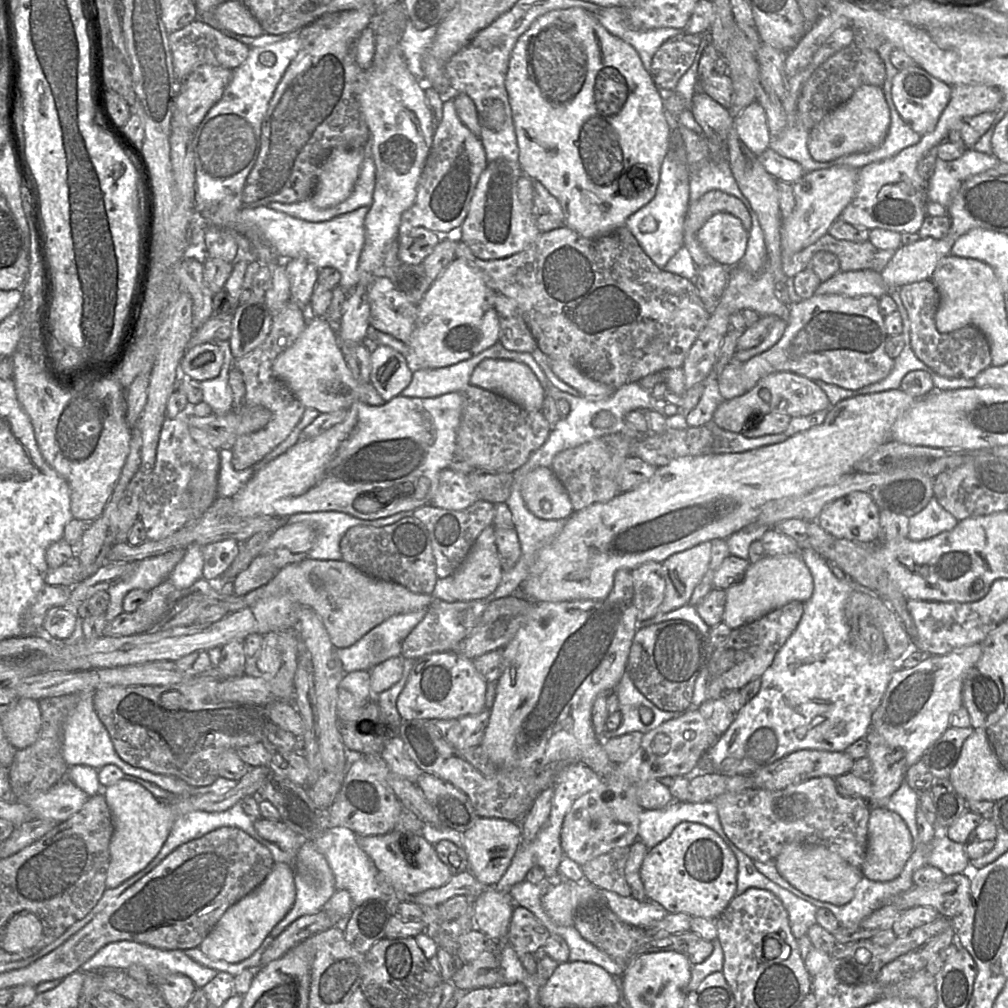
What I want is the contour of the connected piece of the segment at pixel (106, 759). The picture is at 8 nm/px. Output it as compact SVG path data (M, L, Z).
M93 691L79 693L79 701L76 707L70 712L65 720L62 733L62 755L69 767L84 765L100 770L105 765L112 764L117 766L124 774L150 782L175 796L185 798L197 795L193 794L195 787L190 786L176 777L155 774L148 770L131 766L123 761L116 753L111 738L95 711Z

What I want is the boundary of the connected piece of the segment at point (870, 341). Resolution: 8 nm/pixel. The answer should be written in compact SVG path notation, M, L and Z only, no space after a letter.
M814 294L811 298L790 305L787 326L780 340L767 351L742 364L742 379L746 392L763 377L776 372L792 372L814 381L858 390L886 378L894 366L894 359L885 350L888 338L884 317L879 311L879 299L871 296L850 297L841 294Z

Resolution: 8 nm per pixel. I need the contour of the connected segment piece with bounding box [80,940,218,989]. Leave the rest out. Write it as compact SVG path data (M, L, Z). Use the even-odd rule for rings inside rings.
M127 940L111 942L105 945L84 963L80 970L96 971L100 968L127 970L132 965L144 967L150 975L183 974L194 982L197 989L203 988L218 973L216 970L205 967L192 960L183 950L158 949L146 944Z

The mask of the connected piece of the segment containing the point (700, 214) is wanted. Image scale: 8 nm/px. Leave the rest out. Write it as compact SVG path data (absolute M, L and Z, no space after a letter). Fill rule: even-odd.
M711 190L689 204L684 221L684 236L696 235L709 218L721 212L737 217L747 232L751 229L750 214L741 200L720 190Z

